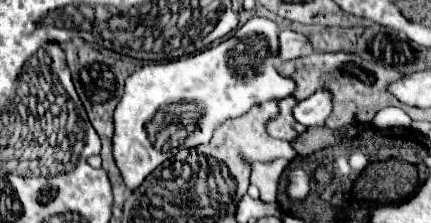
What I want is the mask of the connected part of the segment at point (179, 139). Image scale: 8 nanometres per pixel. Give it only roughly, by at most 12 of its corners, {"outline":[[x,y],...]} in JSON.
{"outline":[[277,23],[127,77],[113,159],[127,195],[179,149],[295,83]]}

